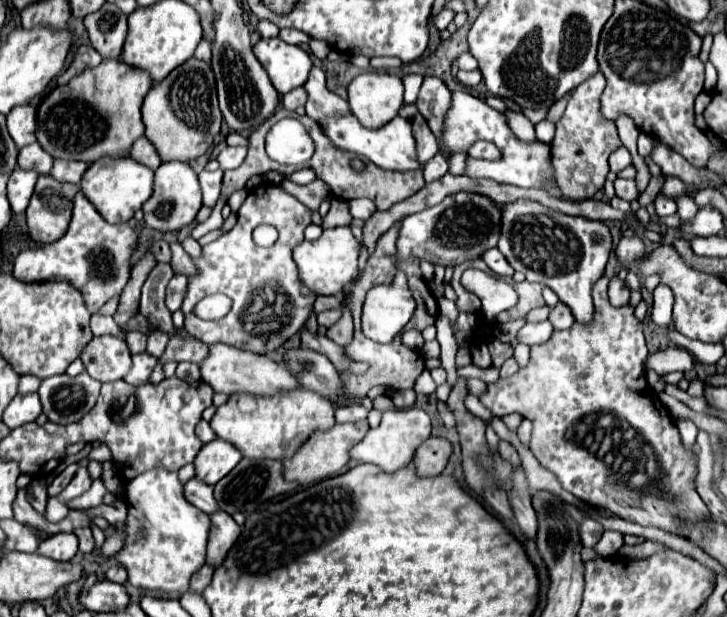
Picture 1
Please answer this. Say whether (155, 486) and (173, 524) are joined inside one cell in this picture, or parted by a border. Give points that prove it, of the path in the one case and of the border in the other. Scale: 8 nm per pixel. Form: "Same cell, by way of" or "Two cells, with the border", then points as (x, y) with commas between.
Same cell, by way of (166, 509)

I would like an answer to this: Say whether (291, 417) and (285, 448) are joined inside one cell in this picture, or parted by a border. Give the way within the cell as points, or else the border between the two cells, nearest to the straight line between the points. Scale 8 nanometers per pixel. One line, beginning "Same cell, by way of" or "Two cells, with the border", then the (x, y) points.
Same cell, by way of (290, 433)

